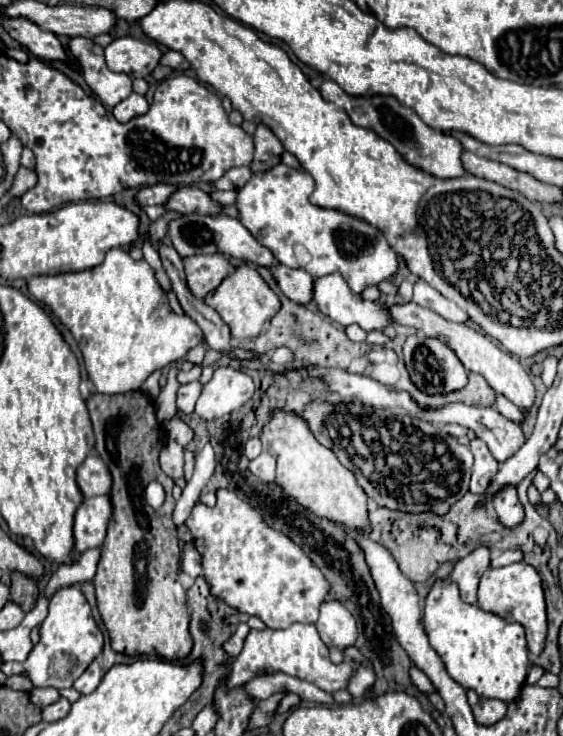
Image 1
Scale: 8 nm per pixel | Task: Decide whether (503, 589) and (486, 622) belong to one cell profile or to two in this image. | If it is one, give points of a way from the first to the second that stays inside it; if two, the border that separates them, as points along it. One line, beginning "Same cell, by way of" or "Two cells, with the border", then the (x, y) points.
Two cells, with the border (477, 604), (484, 611), (496, 613), (496, 615), (500, 615), (506, 621), (520, 623), (525, 629), (527, 648), (531, 657)

